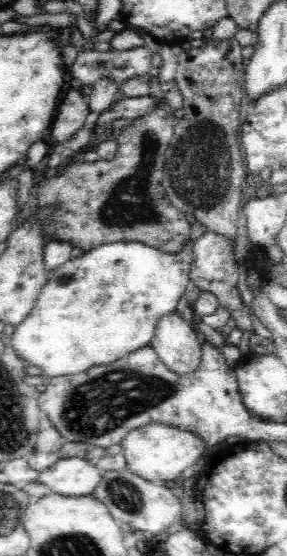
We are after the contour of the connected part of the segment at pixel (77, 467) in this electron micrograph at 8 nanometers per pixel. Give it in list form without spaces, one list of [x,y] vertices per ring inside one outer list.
[[[66,458],[39,472],[39,482],[48,486],[50,492],[62,496],[92,497],[103,473],[91,461]]]

